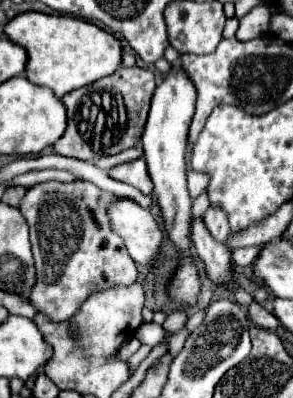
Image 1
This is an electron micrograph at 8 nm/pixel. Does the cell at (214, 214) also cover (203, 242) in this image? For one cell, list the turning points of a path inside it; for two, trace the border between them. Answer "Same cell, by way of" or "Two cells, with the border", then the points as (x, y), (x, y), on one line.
Two cells, with the border (203, 217), (204, 222), (206, 223), (208, 230), (210, 231), (210, 234), (218, 242), (225, 243)

